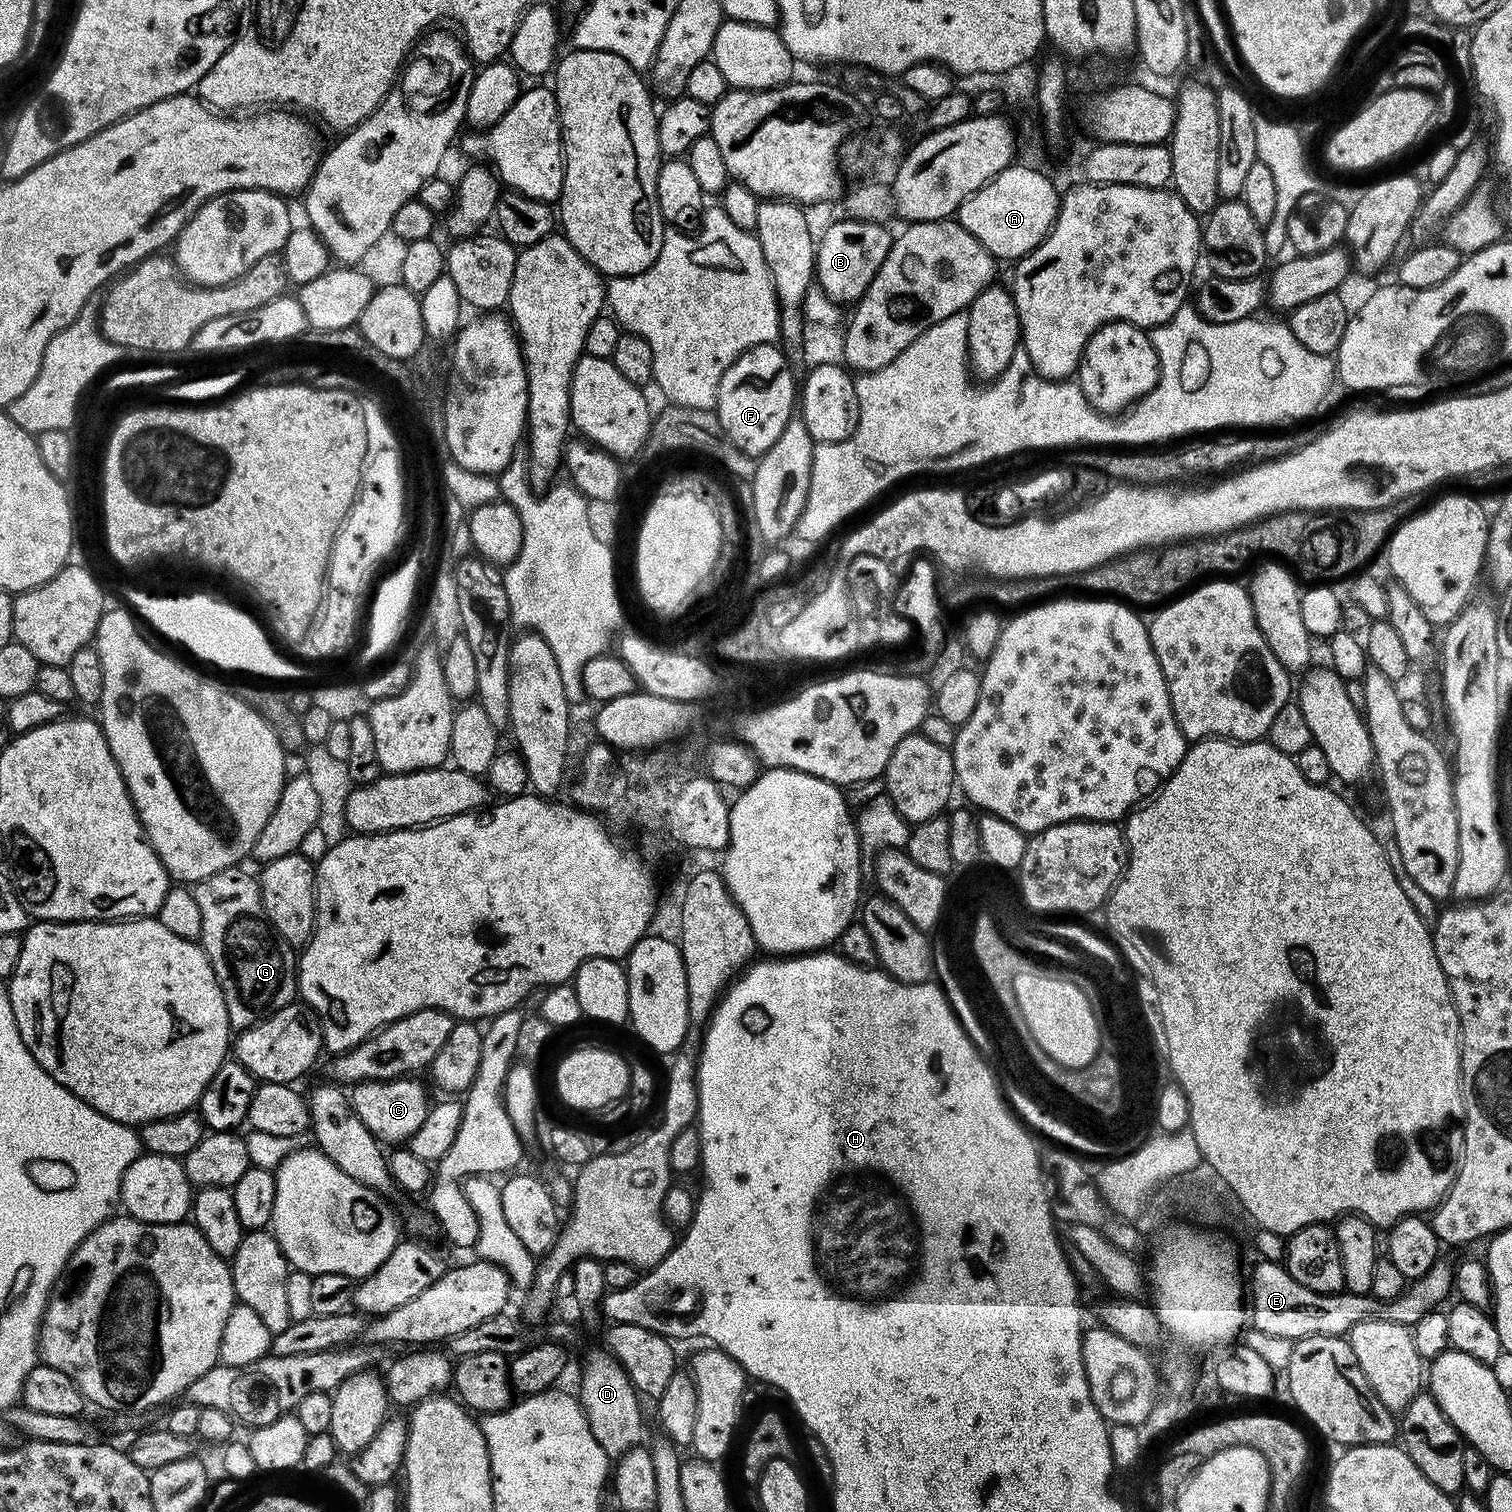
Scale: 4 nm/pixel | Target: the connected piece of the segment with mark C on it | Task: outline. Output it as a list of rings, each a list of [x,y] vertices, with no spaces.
[[[419,1079],[366,1080],[351,1089],[353,1110],[358,1114],[358,1118],[362,1118],[366,1130],[370,1130],[370,1134],[374,1134],[381,1145],[407,1145],[422,1126],[422,1122],[426,1122],[430,1099],[428,1100],[423,1086],[416,1080]]]

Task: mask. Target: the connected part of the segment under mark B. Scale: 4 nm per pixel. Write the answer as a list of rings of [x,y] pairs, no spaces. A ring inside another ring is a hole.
[[[836,220],[824,233],[819,233],[814,280],[829,299],[852,306],[864,295],[886,254],[890,254],[894,236],[884,228],[883,223],[874,221]]]

